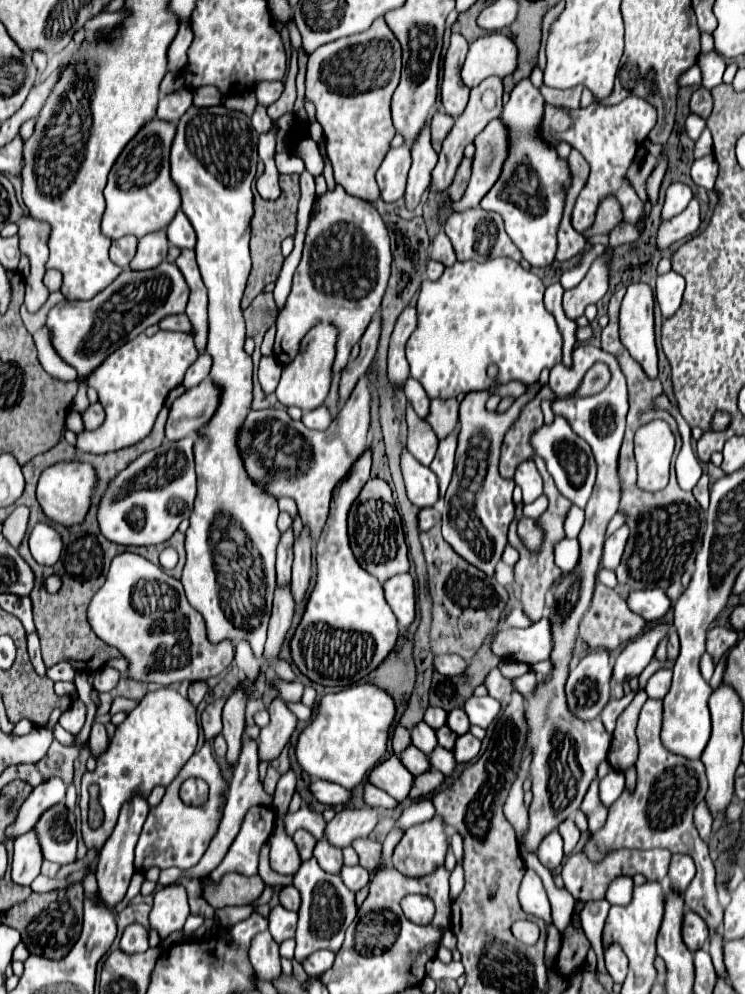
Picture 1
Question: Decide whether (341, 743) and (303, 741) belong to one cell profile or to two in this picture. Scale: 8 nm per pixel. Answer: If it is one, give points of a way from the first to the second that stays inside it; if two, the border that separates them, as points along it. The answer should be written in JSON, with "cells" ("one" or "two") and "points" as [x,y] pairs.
{"cells":"one","points":[[322,745]]}

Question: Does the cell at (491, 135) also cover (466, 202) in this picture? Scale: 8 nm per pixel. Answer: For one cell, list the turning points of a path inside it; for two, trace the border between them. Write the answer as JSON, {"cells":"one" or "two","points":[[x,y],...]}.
{"cells":"one","points":[[477,168]]}

